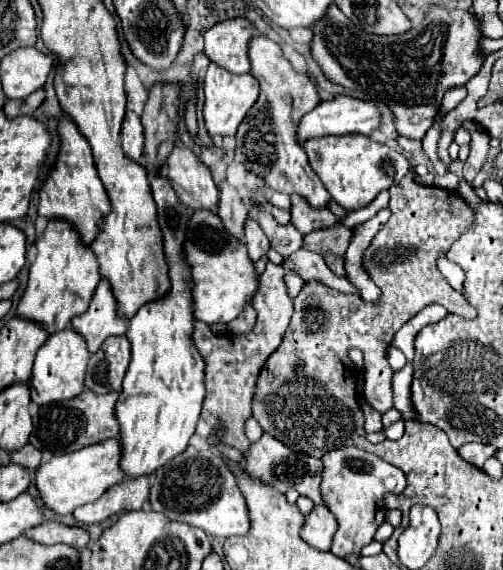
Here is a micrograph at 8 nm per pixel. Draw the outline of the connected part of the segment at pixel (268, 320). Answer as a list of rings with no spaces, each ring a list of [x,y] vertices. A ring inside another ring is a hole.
[[[267,262],[265,272],[261,274],[261,288],[255,296],[255,308],[257,308],[257,324],[247,336],[233,334],[217,336],[203,322],[197,322],[193,330],[193,342],[207,364],[205,366],[207,396],[197,422],[197,434],[205,440],[215,436],[221,444],[227,444],[241,452],[245,452],[251,444],[243,432],[243,424],[251,416],[251,396],[255,380],[269,354],[275,352],[277,346],[281,344],[281,338],[293,314],[293,298],[289,296],[285,286],[283,266]]]

